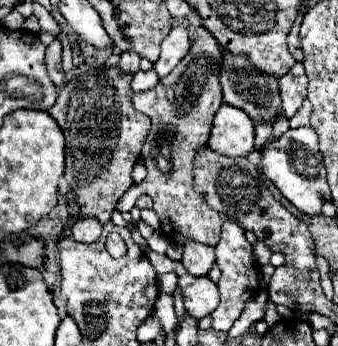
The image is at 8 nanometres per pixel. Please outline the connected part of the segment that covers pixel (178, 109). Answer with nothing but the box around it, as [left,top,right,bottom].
[116,26,225,246]

